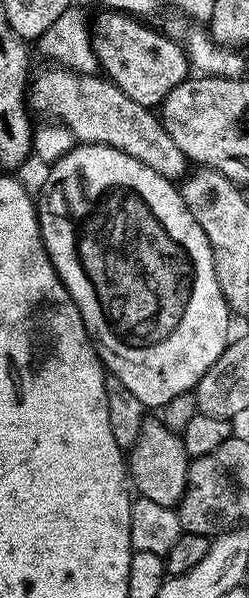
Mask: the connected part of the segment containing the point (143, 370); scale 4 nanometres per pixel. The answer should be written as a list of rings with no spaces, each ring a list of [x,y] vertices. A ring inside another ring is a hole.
[[[75,143],[74,148],[68,150],[68,154],[64,154],[64,158],[49,165],[47,172],[50,173],[47,174],[46,185],[42,188],[42,200],[40,196],[36,204],[40,234],[56,274],[64,282],[72,302],[76,302],[76,306],[84,318],[84,326],[88,330],[90,339],[94,342],[94,347],[98,349],[98,357],[102,359],[103,368],[109,375],[120,378],[120,382],[124,382],[124,386],[128,386],[128,390],[132,390],[132,394],[136,394],[136,398],[140,398],[143,408],[147,410],[153,410],[153,408],[161,410],[165,404],[172,402],[172,398],[185,392],[193,393],[194,389],[198,387],[200,378],[204,378],[204,374],[208,374],[212,362],[216,362],[216,358],[220,358],[220,354],[226,349],[227,343],[231,339],[230,316],[232,317],[232,309],[226,303],[224,294],[218,285],[212,246],[208,242],[204,230],[200,230],[200,222],[196,222],[196,218],[192,218],[179,185],[173,180],[156,174],[156,170],[152,170],[152,166],[144,166],[144,162],[132,158],[132,154],[124,154],[124,150],[116,150],[112,146],[103,144]]]

